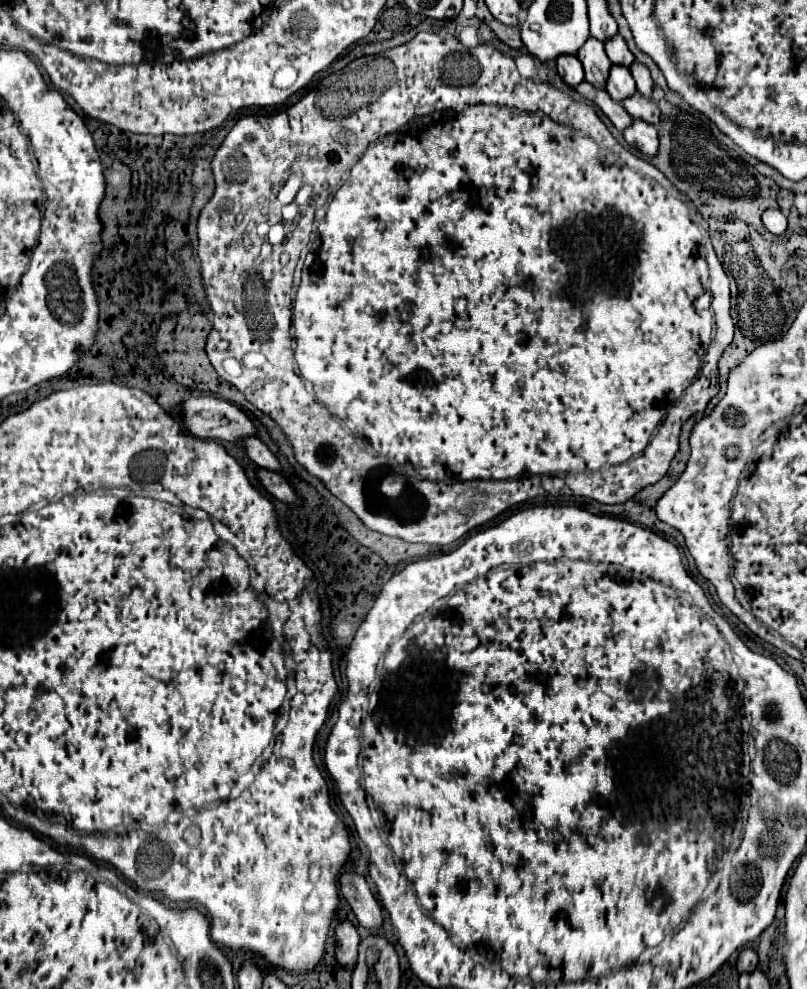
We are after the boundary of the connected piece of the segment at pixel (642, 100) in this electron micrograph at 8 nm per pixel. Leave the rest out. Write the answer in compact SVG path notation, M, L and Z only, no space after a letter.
M634 93L632 97L628 97L626 101L622 101L622 105L634 119L644 119L644 121L650 121L650 123L660 121L658 105L652 99L640 95L640 93Z

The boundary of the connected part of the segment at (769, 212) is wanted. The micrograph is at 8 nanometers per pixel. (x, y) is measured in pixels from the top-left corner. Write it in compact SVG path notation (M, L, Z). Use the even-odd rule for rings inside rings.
M766 209L766 211L762 213L762 223L764 223L764 227L766 227L770 233L780 235L780 233L786 231L788 219L786 219L786 215L784 215L780 209Z

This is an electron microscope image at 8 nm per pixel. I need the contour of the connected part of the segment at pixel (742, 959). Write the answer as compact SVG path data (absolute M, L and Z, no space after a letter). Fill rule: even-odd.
M742 949L738 955L738 963L736 963L740 973L750 973L758 967L758 955L754 949Z

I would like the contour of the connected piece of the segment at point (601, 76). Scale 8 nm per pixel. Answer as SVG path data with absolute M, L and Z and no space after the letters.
M590 37L580 49L578 49L578 59L584 65L584 73L586 73L586 81L590 81L594 87L604 89L606 87L606 77L610 71L610 59L606 57L606 51L602 49L602 41L596 41L594 37Z

